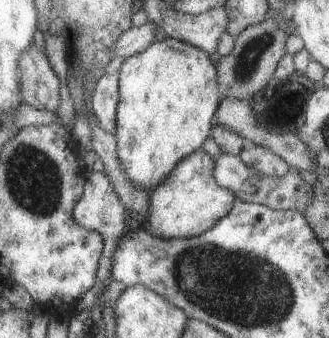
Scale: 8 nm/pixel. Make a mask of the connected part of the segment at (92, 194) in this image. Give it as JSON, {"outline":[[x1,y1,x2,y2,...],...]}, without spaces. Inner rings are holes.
{"outline":[[86,170,82,194,80,200,78,200,72,209,72,217,82,228,100,233,100,236,103,238,103,249,98,261,98,270,96,270,96,282,77,301,77,311,88,310,96,302,96,294,105,290,104,284,110,278,110,268,112,268,112,252,114,252,114,246,116,246,116,242,120,240,120,236,122,236,122,232,125,230,124,223,122,223,126,216,124,211,125,208,122,202,120,202,116,192,113,191,112,185,104,172]]}

